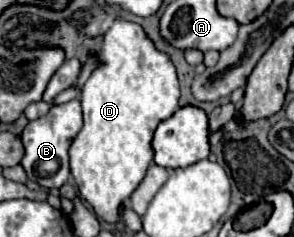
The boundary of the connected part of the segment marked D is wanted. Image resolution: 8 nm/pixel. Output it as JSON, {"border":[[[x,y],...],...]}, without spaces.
{"border":[[[115,19],[97,51],[99,67],[81,89],[83,129],[71,143],[71,175],[79,193],[105,221],[119,221],[119,205],[129,199],[153,163],[151,139],[157,125],[177,111],[179,79],[171,57],[155,47],[141,25]]]}

